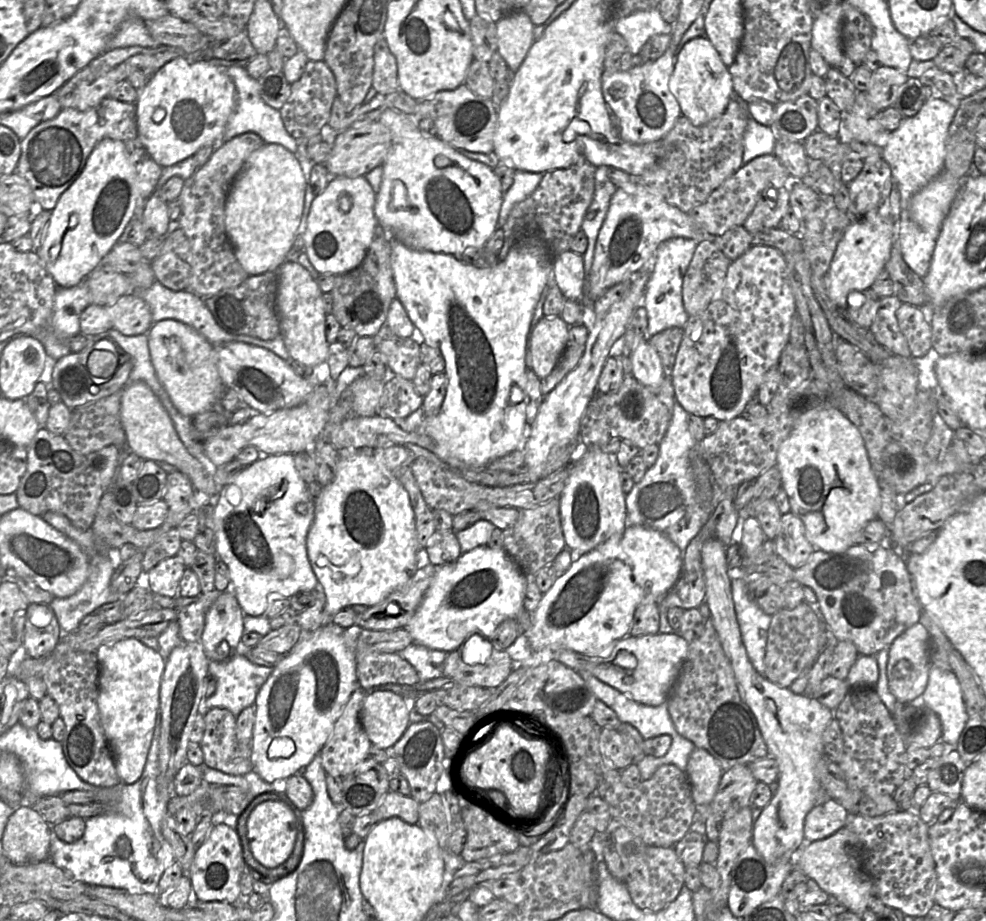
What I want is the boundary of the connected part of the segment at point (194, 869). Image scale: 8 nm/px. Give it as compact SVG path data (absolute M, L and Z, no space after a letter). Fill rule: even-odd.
M217 822L209 838L196 850L192 865L186 874L191 881L192 898L202 902L237 903L241 895L240 878L246 868L248 867L244 861L237 831L222 822Z

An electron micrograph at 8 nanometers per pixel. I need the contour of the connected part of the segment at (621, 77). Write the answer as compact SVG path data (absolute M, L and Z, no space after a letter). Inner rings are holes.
M670 46L661 57L654 61L643 62L628 70L609 71L604 69L601 76L603 98L608 107L609 115L615 114L620 122L620 137L629 143L644 144L662 140L673 128L676 120L681 116L681 110L676 97L670 89L670 79L678 51Z

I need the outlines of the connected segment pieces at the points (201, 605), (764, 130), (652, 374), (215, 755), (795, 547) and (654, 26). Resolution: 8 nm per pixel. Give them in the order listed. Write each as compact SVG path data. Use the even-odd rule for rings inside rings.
M213 591L200 594L191 604L177 609L177 622L179 624L180 637L185 643L200 642L208 609L221 595L221 591Z
M750 117L744 133L742 165L758 156L772 154L775 142L776 137L771 127Z
M647 341L642 342L629 356L632 376L644 386L657 388L665 377L657 351Z
M212 708L205 714L205 731L200 746L204 764L230 775L245 775L254 771L251 745L238 741L236 720L225 708Z
M791 511L781 515L781 528L774 539L775 553L793 569L804 564L814 551L801 520Z
M654 8L635 11L627 16L616 15L613 31L625 39L629 53L638 54L652 36L670 34L672 24L664 21L659 10Z

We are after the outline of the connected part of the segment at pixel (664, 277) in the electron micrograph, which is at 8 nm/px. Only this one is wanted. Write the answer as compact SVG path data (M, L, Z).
M676 237L663 241L656 251L655 266L645 289L642 305L645 307L648 319L650 337L668 328L684 328L689 315L682 299L683 276L692 260L697 247L694 239Z

